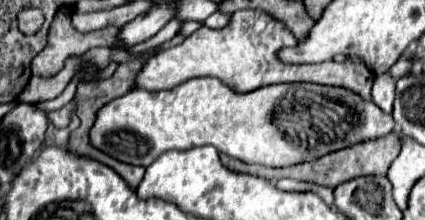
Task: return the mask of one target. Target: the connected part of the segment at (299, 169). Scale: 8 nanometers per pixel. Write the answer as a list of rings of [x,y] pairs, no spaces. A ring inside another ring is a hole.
[[[390,132],[388,136],[376,138],[376,140],[366,140],[348,148],[342,148],[338,152],[330,152],[318,160],[312,162],[302,162],[302,164],[294,164],[294,166],[286,166],[286,168],[266,168],[266,166],[258,166],[258,164],[246,164],[242,160],[230,158],[226,154],[220,154],[220,160],[226,168],[234,170],[234,172],[244,172],[244,174],[252,174],[252,176],[260,176],[266,178],[270,182],[276,182],[280,178],[294,178],[294,180],[304,180],[304,182],[316,182],[322,186],[332,186],[336,188],[338,184],[356,178],[356,176],[366,176],[366,174],[382,174],[386,176],[390,162],[400,154],[400,134],[398,132]]]

